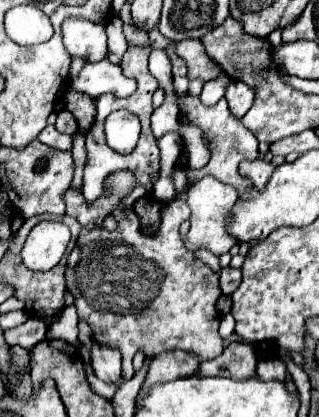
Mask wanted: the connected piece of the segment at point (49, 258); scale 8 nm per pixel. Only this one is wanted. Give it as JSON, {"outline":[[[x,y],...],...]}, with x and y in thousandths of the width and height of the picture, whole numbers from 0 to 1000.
{"outline":[[[125,532],[97,552],[72,585],[72,628],[103,647],[160,647],[191,624],[219,571],[219,552],[194,535]]]}

